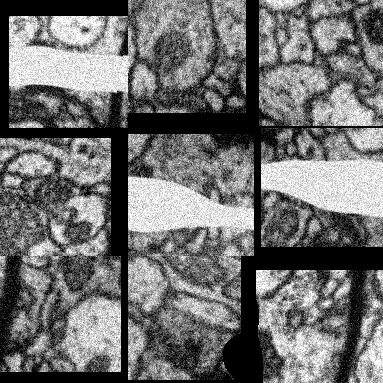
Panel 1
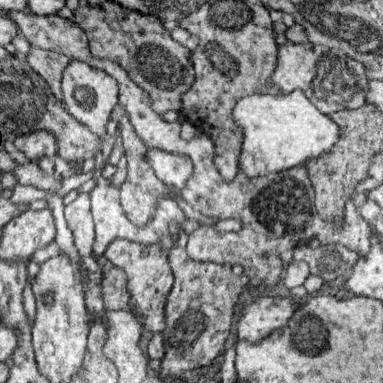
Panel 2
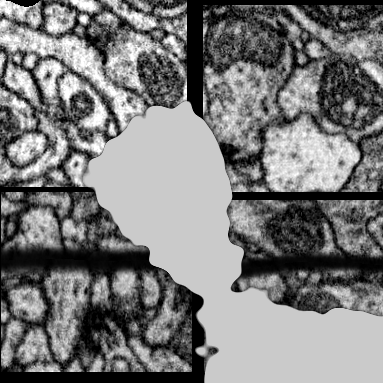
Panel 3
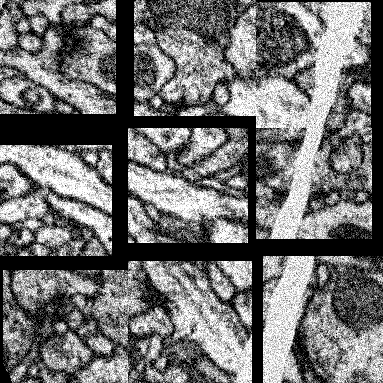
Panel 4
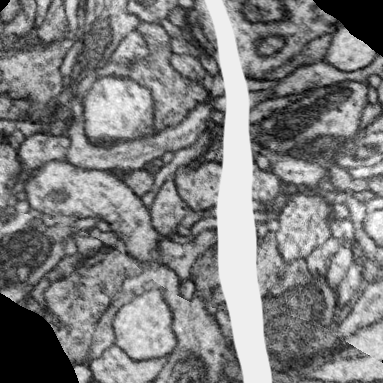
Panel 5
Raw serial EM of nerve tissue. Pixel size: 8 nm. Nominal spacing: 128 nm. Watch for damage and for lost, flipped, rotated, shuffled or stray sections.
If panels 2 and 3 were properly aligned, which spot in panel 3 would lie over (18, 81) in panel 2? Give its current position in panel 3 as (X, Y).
(11, 97)

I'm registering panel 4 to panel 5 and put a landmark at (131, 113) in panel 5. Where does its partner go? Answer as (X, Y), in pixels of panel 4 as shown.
(155, 274)

